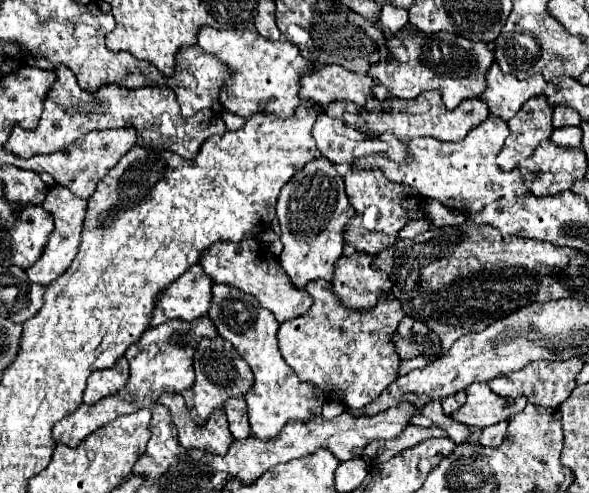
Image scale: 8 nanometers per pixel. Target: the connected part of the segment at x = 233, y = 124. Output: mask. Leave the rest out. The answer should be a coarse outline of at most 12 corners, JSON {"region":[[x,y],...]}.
{"region":[[221,110],[227,130],[239,130],[245,118]]}

